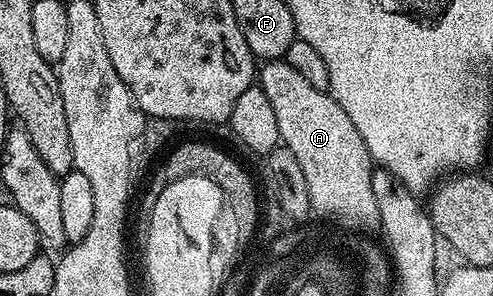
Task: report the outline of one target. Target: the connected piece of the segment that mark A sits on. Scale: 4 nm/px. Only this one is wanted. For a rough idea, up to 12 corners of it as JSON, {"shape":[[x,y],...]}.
{"shape":[[283,58],[259,87],[314,213],[381,223],[355,122]]}

